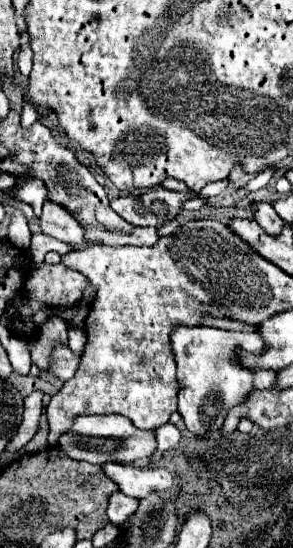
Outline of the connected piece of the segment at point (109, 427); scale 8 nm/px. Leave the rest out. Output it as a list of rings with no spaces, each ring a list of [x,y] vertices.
[[[78,415],[74,417],[68,431],[60,435],[56,447],[68,455],[70,459],[86,461],[86,463],[122,463],[122,461],[136,461],[136,459],[150,459],[156,451],[154,431],[138,431],[130,419],[122,415]]]

